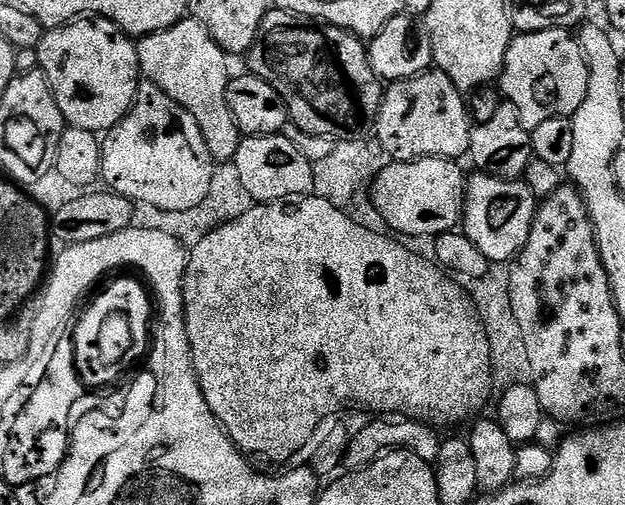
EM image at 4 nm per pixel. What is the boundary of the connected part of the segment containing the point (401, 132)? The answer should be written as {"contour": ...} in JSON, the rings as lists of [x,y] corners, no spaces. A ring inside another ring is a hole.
{"contour":[[[431,70],[422,72],[407,80],[393,81],[383,91],[378,117],[374,119],[373,131],[378,132],[378,140],[382,143],[381,151],[394,162],[423,160],[429,156],[441,156],[443,160],[457,161],[458,156],[465,157],[470,150],[470,129],[472,119],[466,109],[467,97],[448,78],[448,74]]]}

